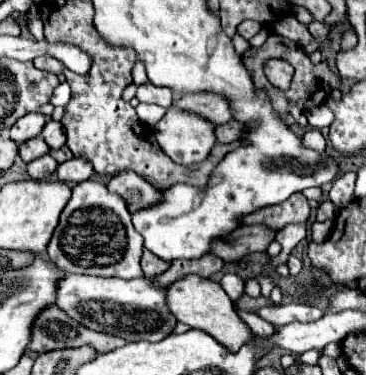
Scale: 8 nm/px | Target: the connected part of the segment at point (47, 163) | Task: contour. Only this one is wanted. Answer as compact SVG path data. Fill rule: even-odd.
M43 155L43 157L27 163L27 173L31 175L31 179L37 179L37 181L49 177L51 173L55 173L55 169L57 169L57 161L51 155Z

